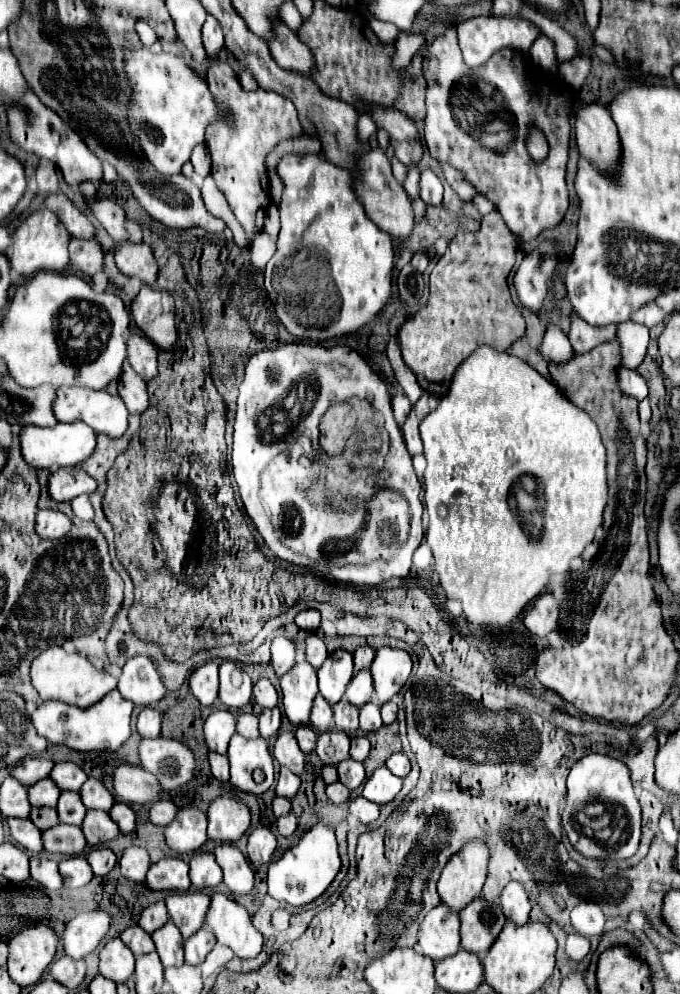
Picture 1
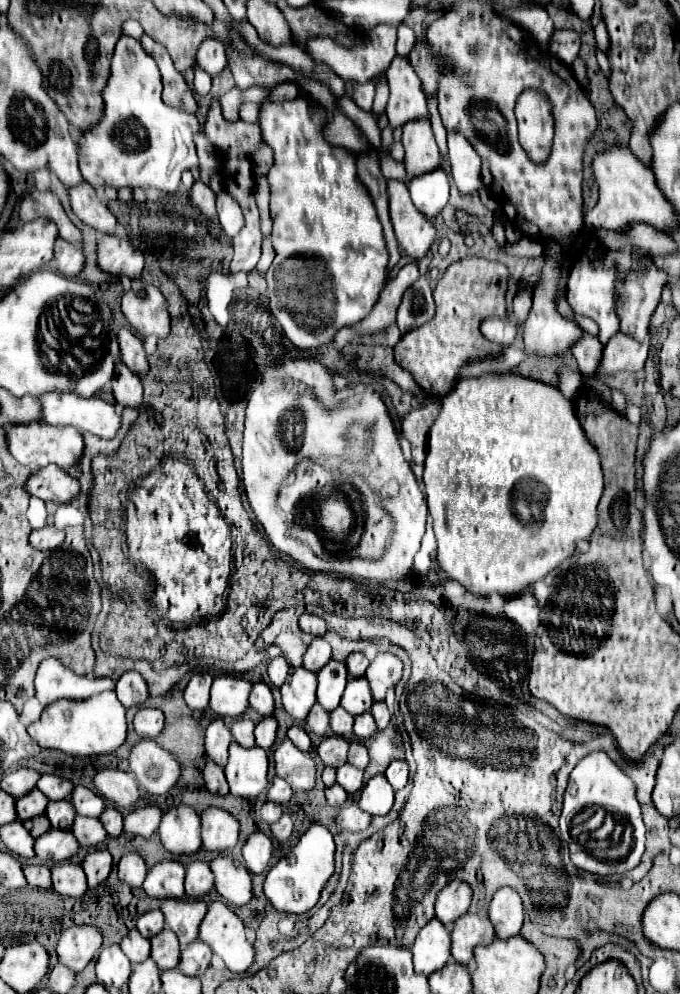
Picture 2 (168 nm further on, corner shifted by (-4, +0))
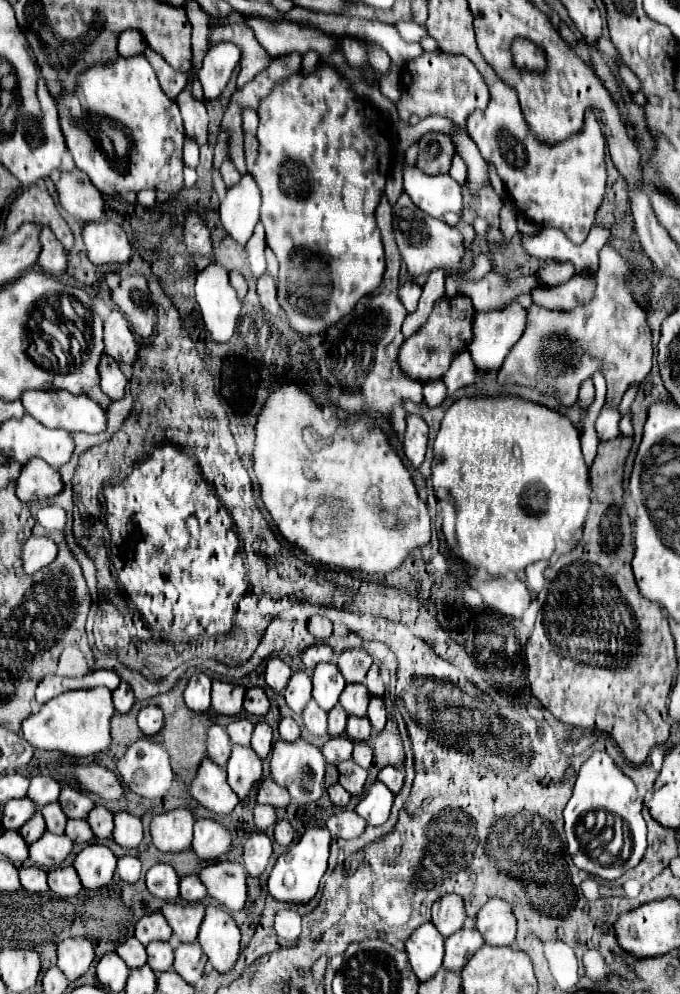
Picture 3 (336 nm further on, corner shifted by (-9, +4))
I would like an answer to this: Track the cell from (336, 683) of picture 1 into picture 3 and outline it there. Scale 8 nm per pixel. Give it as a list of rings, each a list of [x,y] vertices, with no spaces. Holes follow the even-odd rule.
[[[332,662],[320,664],[312,674],[312,698],[326,712],[338,704],[338,698],[340,698],[344,686],[346,686],[346,682],[344,682],[342,674],[338,672],[336,664],[332,664]]]

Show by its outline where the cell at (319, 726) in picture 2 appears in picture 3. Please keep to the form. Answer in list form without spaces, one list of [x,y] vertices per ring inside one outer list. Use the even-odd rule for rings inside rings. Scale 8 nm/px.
[[[310,700],[302,712],[302,726],[312,736],[326,736],[326,728],[328,728],[326,718],[328,718],[328,714],[314,700]]]

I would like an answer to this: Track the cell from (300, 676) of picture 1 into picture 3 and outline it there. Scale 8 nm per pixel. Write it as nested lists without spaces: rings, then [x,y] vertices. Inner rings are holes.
[[[294,672],[288,686],[286,686],[286,690],[284,690],[284,698],[286,698],[286,704],[296,714],[300,714],[312,698],[312,680],[310,680],[310,676],[306,672]]]

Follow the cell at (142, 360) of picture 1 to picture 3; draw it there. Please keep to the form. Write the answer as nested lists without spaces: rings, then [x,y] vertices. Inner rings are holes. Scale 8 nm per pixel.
[[[112,310],[104,320],[104,354],[110,354],[120,366],[130,366],[136,360],[136,352],[138,346],[126,318],[118,310]]]

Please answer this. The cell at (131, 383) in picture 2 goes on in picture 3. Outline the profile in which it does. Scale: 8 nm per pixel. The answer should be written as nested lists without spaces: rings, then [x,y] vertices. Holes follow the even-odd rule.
[[[102,354],[100,364],[98,364],[98,374],[100,374],[100,388],[106,396],[112,400],[120,400],[124,396],[124,388],[128,384],[128,378],[120,370],[120,366],[114,362],[114,358]]]

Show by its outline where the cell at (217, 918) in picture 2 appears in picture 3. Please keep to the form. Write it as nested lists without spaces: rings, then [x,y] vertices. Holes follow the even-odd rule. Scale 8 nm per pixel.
[[[208,906],[198,932],[198,944],[214,970],[228,972],[240,954],[240,928],[226,910]]]

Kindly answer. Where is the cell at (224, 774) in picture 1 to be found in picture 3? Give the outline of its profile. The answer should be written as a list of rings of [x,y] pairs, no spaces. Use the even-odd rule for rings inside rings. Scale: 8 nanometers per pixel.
[[[204,758],[198,766],[196,778],[190,784],[192,798],[214,814],[230,814],[240,798],[230,790],[226,782],[226,770],[216,766],[210,758]]]

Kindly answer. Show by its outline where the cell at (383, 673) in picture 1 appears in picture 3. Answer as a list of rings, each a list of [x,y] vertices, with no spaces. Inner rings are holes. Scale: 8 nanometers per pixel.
[[[372,666],[370,670],[368,670],[368,692],[372,694],[372,696],[384,696],[384,682],[382,682],[382,678],[380,678],[380,674],[378,674],[378,668],[376,666]]]

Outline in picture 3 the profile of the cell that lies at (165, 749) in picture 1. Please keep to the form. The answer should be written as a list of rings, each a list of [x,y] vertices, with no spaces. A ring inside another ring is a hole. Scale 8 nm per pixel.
[[[142,738],[136,740],[116,762],[122,786],[142,798],[162,798],[172,784],[170,758],[162,746]]]

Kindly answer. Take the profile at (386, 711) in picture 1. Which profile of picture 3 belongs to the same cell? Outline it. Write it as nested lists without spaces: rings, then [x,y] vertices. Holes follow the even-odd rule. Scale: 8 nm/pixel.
[[[370,698],[370,704],[368,704],[368,720],[374,728],[374,732],[380,732],[386,724],[386,708],[384,708],[384,700],[382,698]]]

